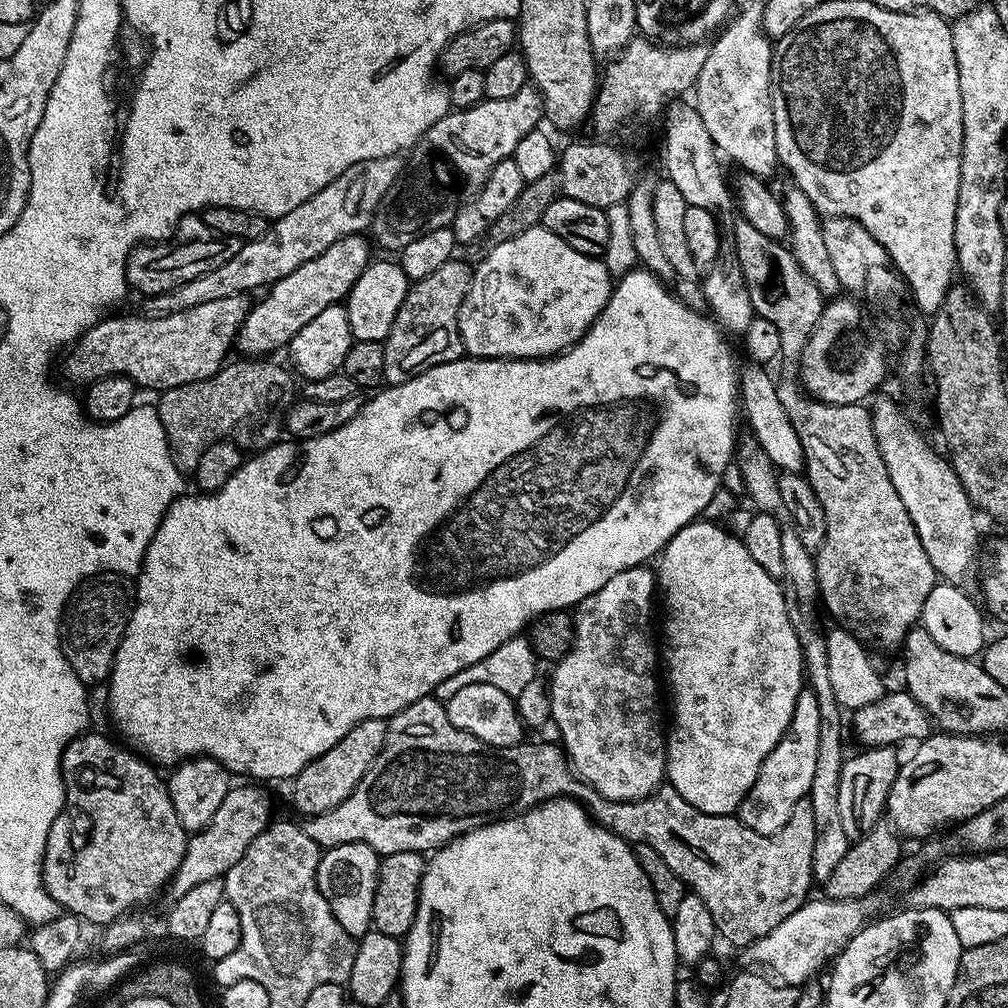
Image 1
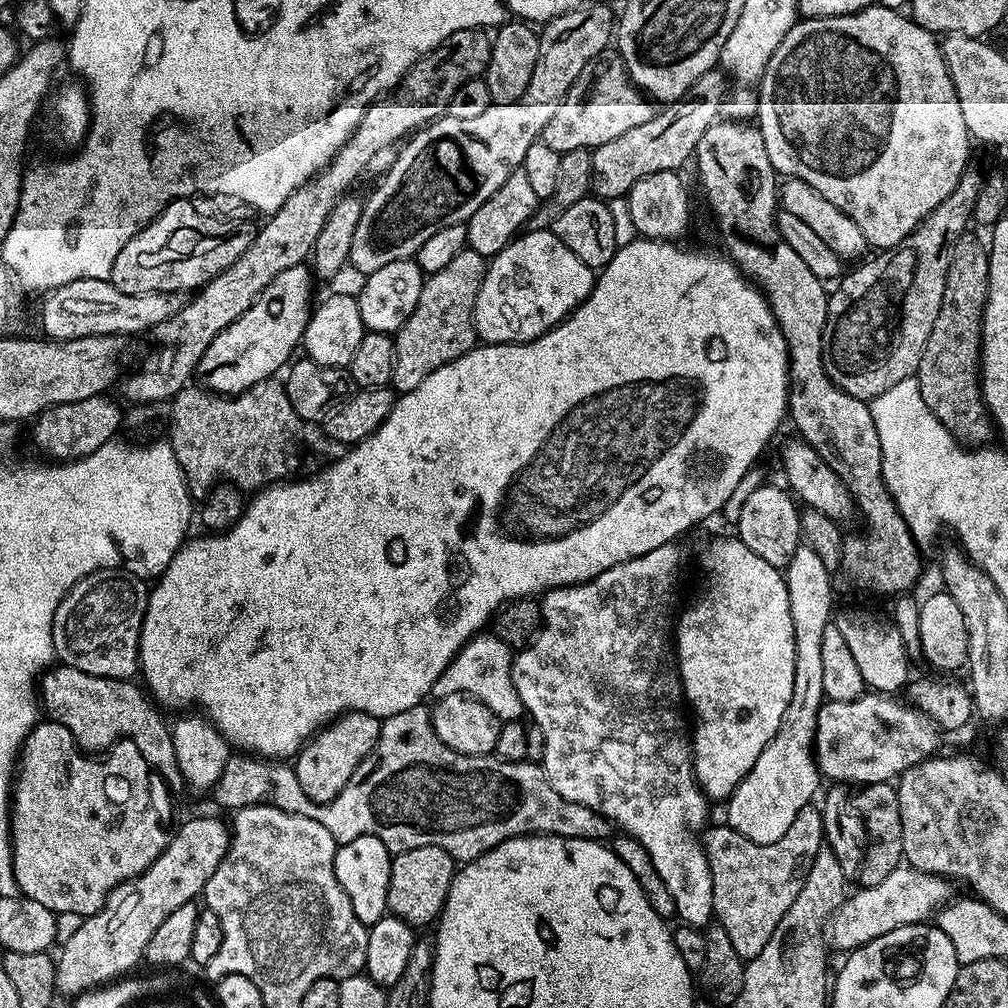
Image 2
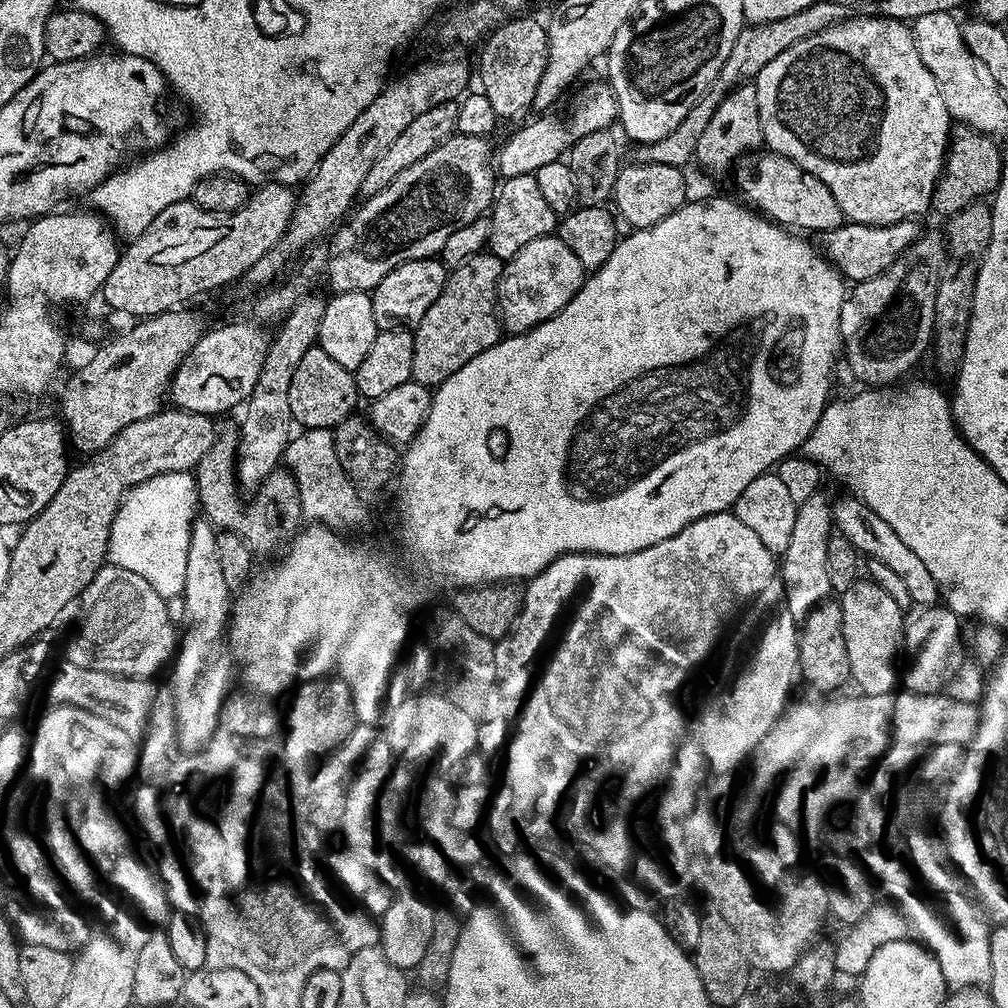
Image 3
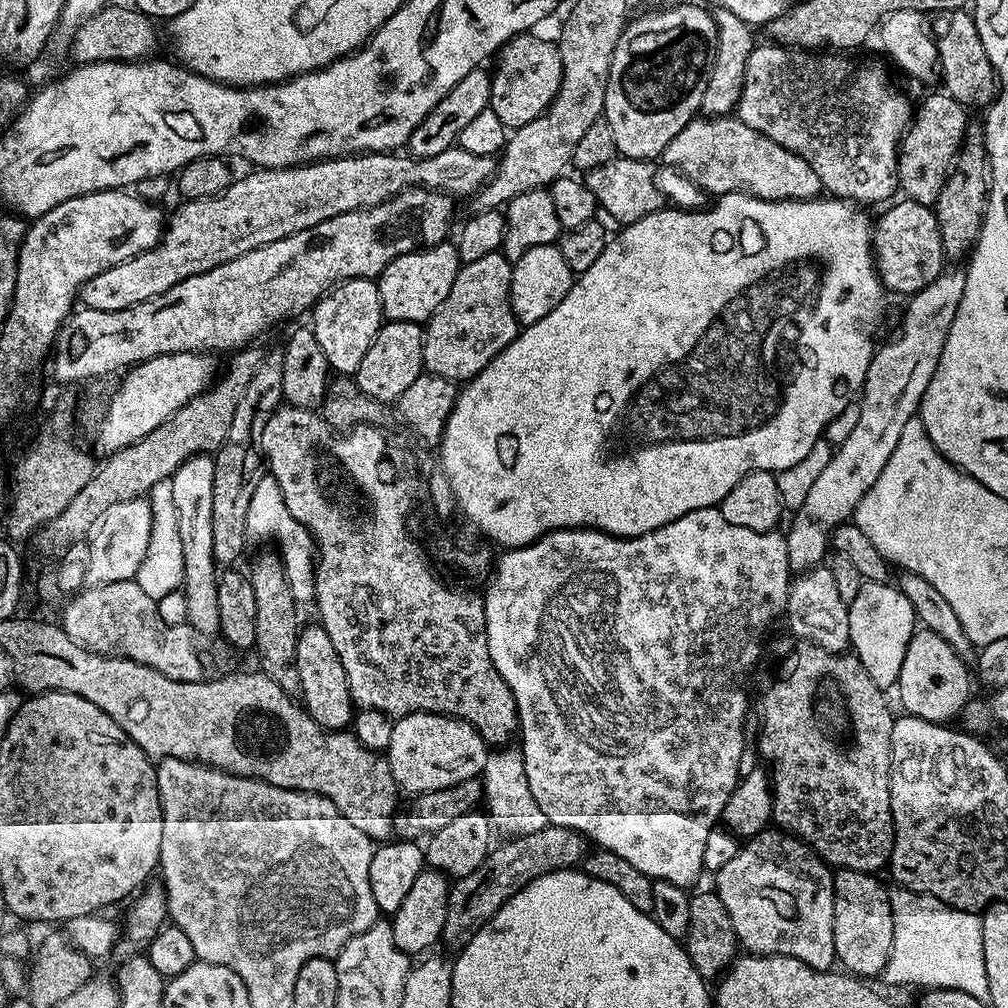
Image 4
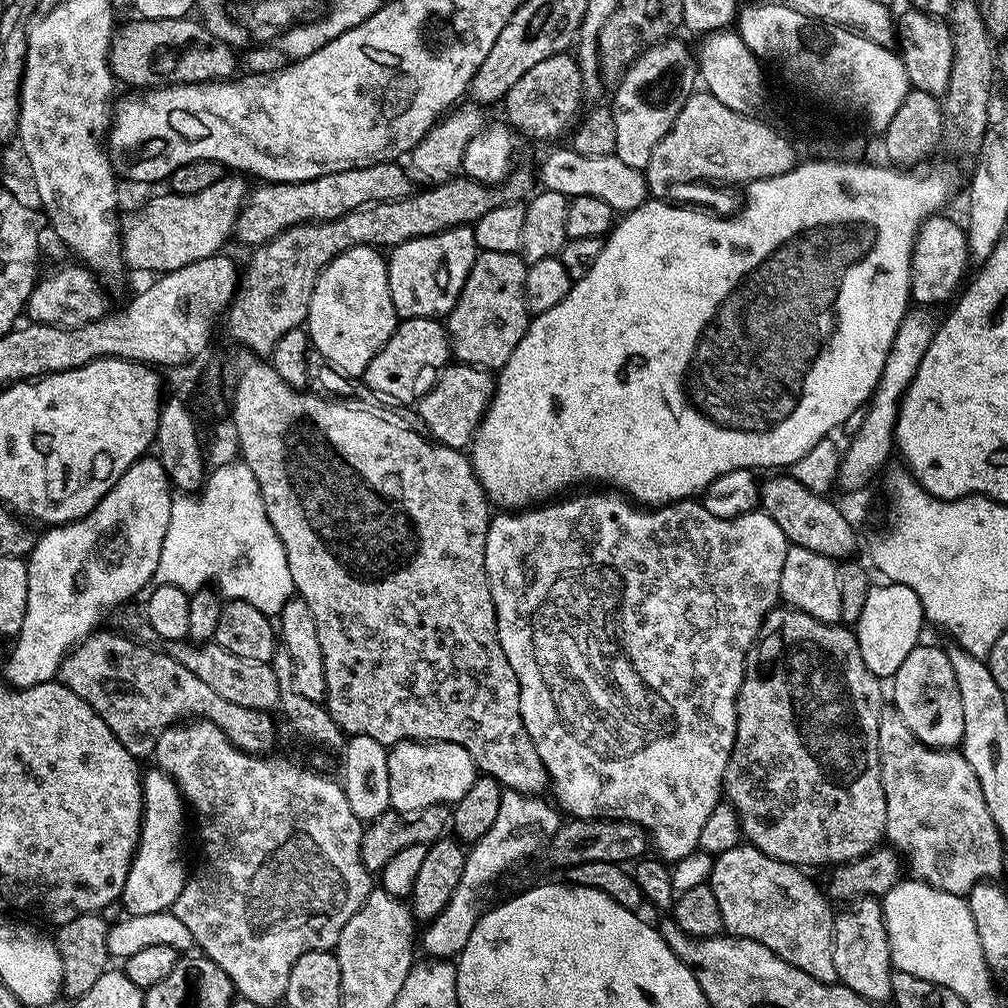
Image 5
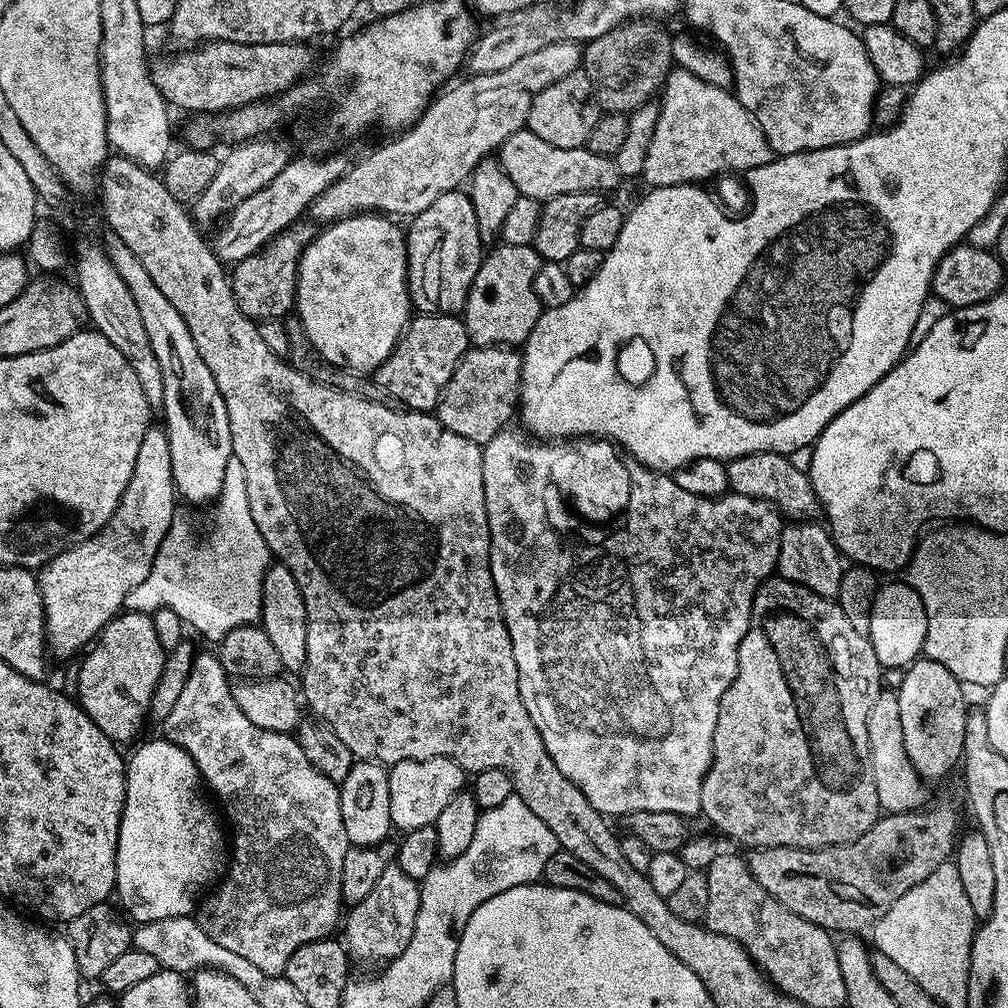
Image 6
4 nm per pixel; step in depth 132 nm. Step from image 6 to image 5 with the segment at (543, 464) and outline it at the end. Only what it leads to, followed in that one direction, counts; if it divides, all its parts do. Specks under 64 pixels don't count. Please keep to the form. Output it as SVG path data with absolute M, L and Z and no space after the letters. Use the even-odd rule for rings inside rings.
M569 495L567 498L557 499L555 502L544 502L539 506L529 506L520 511L504 510L496 514L500 516L493 515L488 521L488 533L486 534L486 574L490 582L490 594L494 598L498 638L502 642L502 650L506 654L506 662L510 662L510 666L514 666L514 674L518 678L522 722L534 742L534 750L538 750L538 758L542 758L542 766L546 766L551 795L556 795L557 801L555 800L555 803L569 817L575 818L576 804L582 804L582 800L634 800L634 798L642 800L644 798L644 800L648 800L648 828L654 826L655 830L656 828L660 828L660 826L662 828L666 826L664 836L650 838L650 840L658 840L658 846L655 848L655 851L658 853L659 859L665 862L675 862L686 858L686 854L699 849L702 826L706 826L706 818L710 818L714 806L721 803L726 766L730 762L730 754L734 746L736 699L744 681L746 658L748 657L748 651L750 651L756 642L756 635L760 632L762 622L767 618L768 613L781 603L780 583L782 582L782 562L786 562L786 554L790 545L787 538L782 534L782 529L778 527L778 522L774 522L774 518L767 516L763 510L747 512L738 518L714 518L714 514L710 514L710 510L706 510L703 503L697 502L695 499L677 500L674 504L656 506L651 510L645 510L643 507L629 502L623 495L608 495L612 496Z

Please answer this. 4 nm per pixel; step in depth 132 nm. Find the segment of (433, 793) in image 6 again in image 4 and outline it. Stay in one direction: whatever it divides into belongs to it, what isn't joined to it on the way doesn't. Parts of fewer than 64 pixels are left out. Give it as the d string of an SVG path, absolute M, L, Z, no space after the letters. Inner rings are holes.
M415 712L409 716L399 717L393 723L386 759L394 774L397 789L404 791L405 788L408 794L419 794L477 779L483 773L489 751L489 745L485 744L478 730L474 730L474 726L470 726L465 720L457 720L454 716L440 716L437 712Z

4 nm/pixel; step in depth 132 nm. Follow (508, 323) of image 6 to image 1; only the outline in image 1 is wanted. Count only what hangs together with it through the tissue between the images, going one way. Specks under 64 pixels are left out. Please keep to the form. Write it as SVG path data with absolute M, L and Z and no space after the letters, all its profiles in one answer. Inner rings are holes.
M453 258L446 262L446 266L438 266L438 270L434 270L434 274L415 281L409 287L406 298L398 310L398 318L394 318L394 326L390 330L387 340L383 341L386 354L384 379L388 384L401 384L434 366L442 366L451 360L459 360L465 355L464 343L458 330L458 310L470 290L472 281L474 268L471 263L468 264L463 264L460 258Z

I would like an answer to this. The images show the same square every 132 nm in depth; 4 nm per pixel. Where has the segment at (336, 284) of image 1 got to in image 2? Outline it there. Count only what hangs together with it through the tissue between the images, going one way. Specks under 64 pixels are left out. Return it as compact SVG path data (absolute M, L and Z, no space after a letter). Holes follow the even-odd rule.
M304 264L290 266L290 270L282 270L266 290L202 354L194 373L195 379L211 392L223 396L238 395L255 383L271 380L276 371L283 369L293 359L292 351L301 347L304 331L312 316L314 299L312 300L312 284L314 276Z

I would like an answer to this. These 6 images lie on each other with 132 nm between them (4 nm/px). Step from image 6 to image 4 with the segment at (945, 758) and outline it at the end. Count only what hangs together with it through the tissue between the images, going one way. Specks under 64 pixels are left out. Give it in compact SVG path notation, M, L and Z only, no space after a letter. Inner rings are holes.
M921 627L919 630L916 630L912 637L909 640L909 644L905 646L904 660L901 662L901 670L898 677L898 689L900 688L900 704L905 713L909 716L917 716L920 719L927 720L929 725L936 726L936 724L944 724L947 720L952 720L961 715L965 706L968 705L970 699L970 693L968 693L968 672L970 676L970 668L961 656L954 651L950 646L950 642L946 642L946 638L938 638L938 634L934 634L931 630L925 627Z

